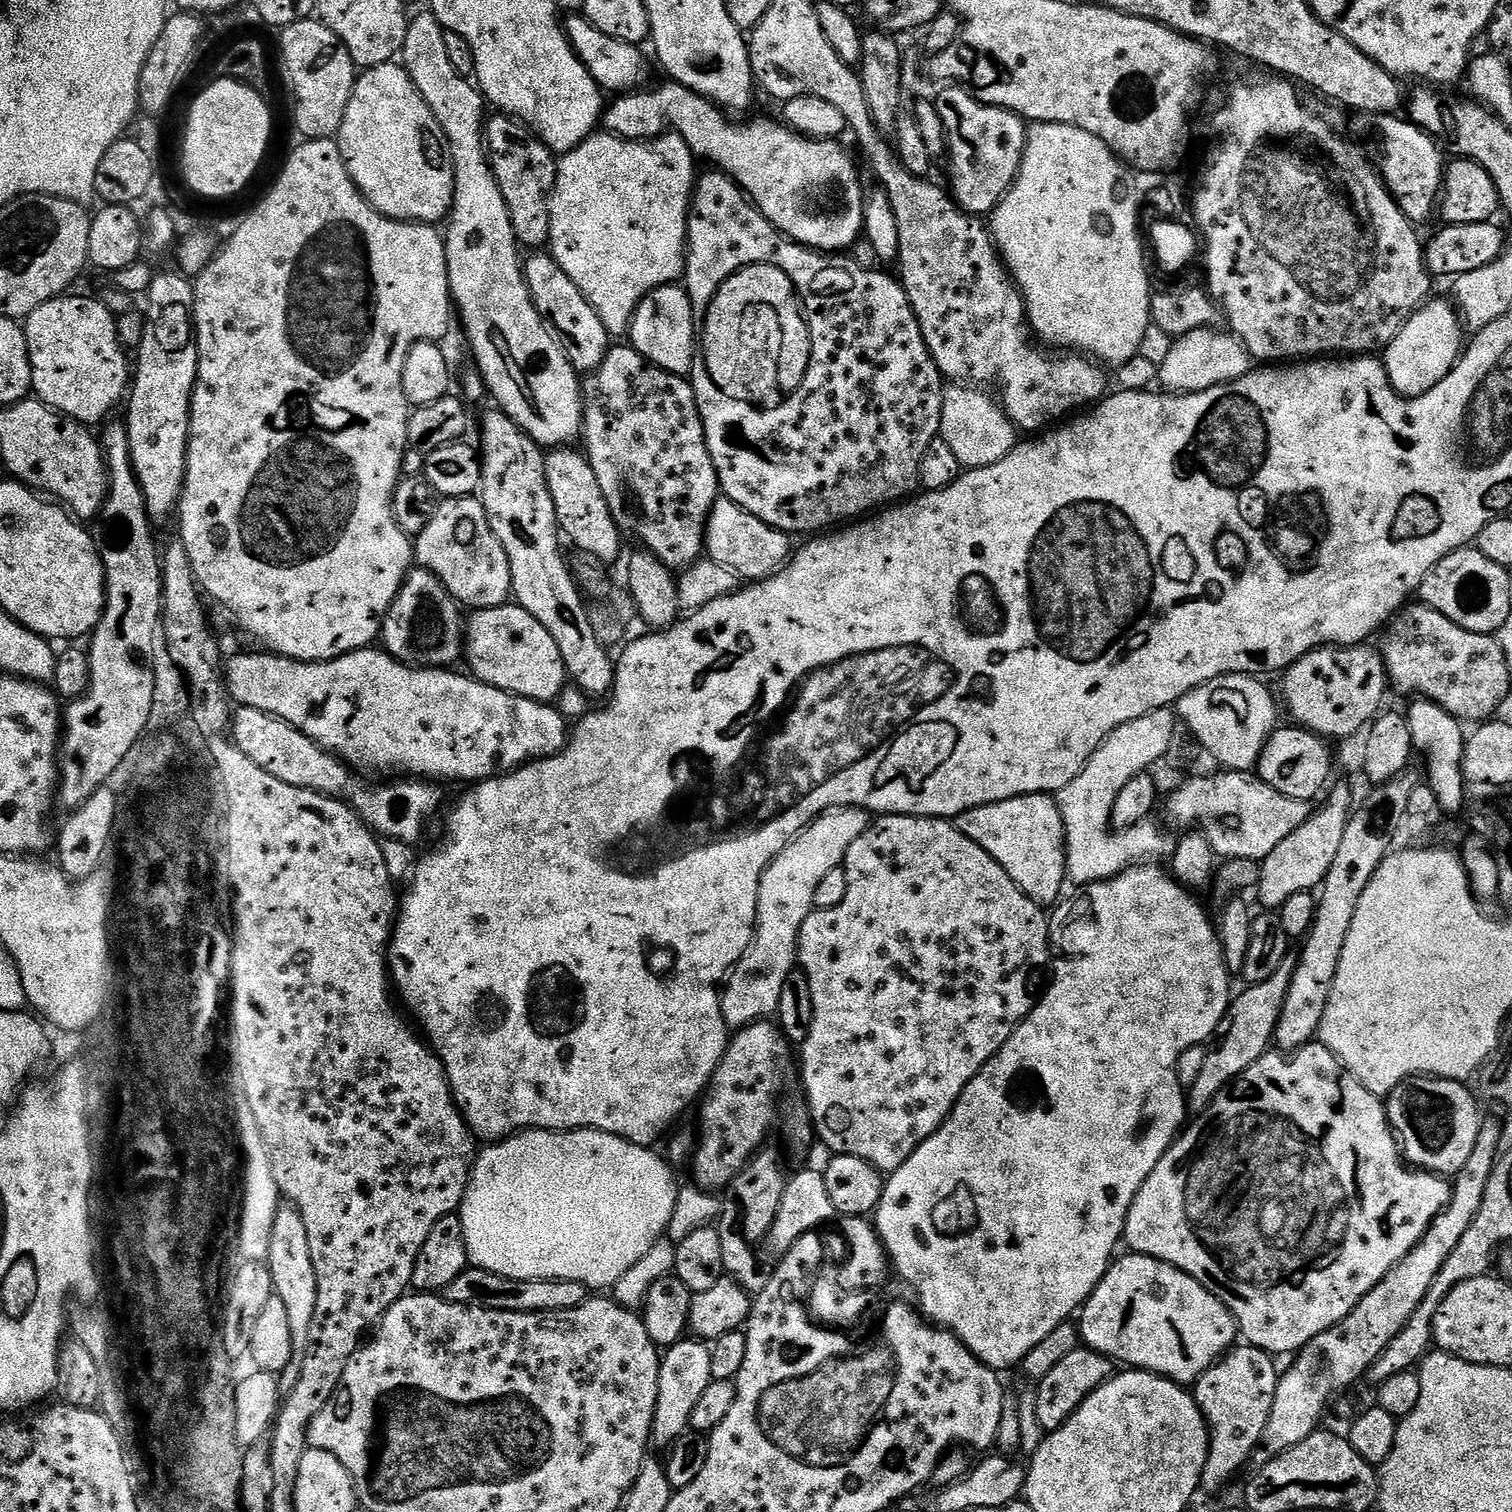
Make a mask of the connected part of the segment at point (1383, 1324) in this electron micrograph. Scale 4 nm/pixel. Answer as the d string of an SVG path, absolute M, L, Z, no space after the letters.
M1485 1119L1481 1123L1478 1142L1474 1142L1474 1150L1470 1153L1470 1159L1451 1181L1452 1197L1450 1202L1436 1215L1434 1222L1426 1230L1426 1234L1422 1234L1422 1238L1414 1246L1414 1250L1410 1250L1410 1254L1406 1258L1402 1258L1402 1262L1395 1264L1390 1270L1390 1274L1386 1274L1386 1278L1382 1278L1380 1284L1375 1284L1364 1295L1362 1302L1358 1302L1358 1306L1354 1306L1354 1310L1346 1319L1335 1324L1330 1330L1318 1334L1318 1338L1314 1338L1307 1346L1300 1349L1298 1355L1293 1359L1297 1360L1288 1369L1283 1369L1274 1394L1274 1406L1270 1410L1270 1422L1266 1422L1266 1430L1262 1434L1260 1445L1252 1452L1251 1463L1253 1465L1259 1466L1270 1462L1275 1456L1281 1456L1286 1450L1298 1446L1298 1442L1302 1442L1307 1436L1311 1436L1313 1432L1317 1431L1321 1427L1320 1419L1323 1418L1328 1403L1339 1392L1344 1392L1351 1384L1358 1383L1367 1372L1369 1375L1380 1355L1390 1346L1390 1342L1394 1342L1394 1338L1398 1338L1402 1326L1406 1326L1406 1322L1410 1322L1414 1310L1418 1310L1422 1298L1426 1298L1426 1290L1430 1290L1430 1282L1434 1282L1434 1278L1438 1278L1438 1270L1442 1270L1446 1258L1450 1258L1454 1246L1458 1246L1462 1234L1466 1234L1467 1228L1470 1227L1470 1222L1474 1222L1474 1214L1478 1214L1478 1206L1482 1206L1482 1194L1486 1194L1486 1182L1490 1182L1490 1174L1494 1170L1501 1152L1501 1127L1500 1120Z

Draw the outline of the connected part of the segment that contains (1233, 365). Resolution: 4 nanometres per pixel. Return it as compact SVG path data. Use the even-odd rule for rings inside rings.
M1209 327L1194 329L1173 341L1166 360L1158 367L1158 384L1161 389L1170 392L1201 392L1209 389L1210 386L1225 384L1244 377L1252 370L1253 362L1249 353L1245 352L1244 344L1231 333Z

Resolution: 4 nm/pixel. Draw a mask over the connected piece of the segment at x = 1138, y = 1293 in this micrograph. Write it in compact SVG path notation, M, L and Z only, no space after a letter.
M1127 1255L1113 1259L1108 1273L1080 1309L1081 1341L1117 1365L1154 1372L1176 1384L1195 1385L1196 1379L1237 1343L1236 1319L1190 1274L1158 1258Z

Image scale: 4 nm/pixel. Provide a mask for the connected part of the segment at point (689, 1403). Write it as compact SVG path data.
M699 1338L682 1339L663 1353L658 1374L658 1402L652 1423L651 1443L655 1447L657 1444L661 1450L667 1450L683 1432L689 1431L690 1414L713 1380L711 1361L711 1347Z

